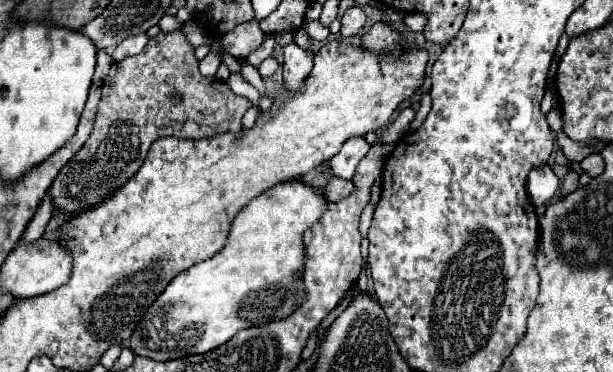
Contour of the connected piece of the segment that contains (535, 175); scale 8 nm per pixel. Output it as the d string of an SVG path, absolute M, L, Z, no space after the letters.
M542 164L534 168L528 174L528 194L534 202L534 206L546 204L559 188L559 179L548 164Z

